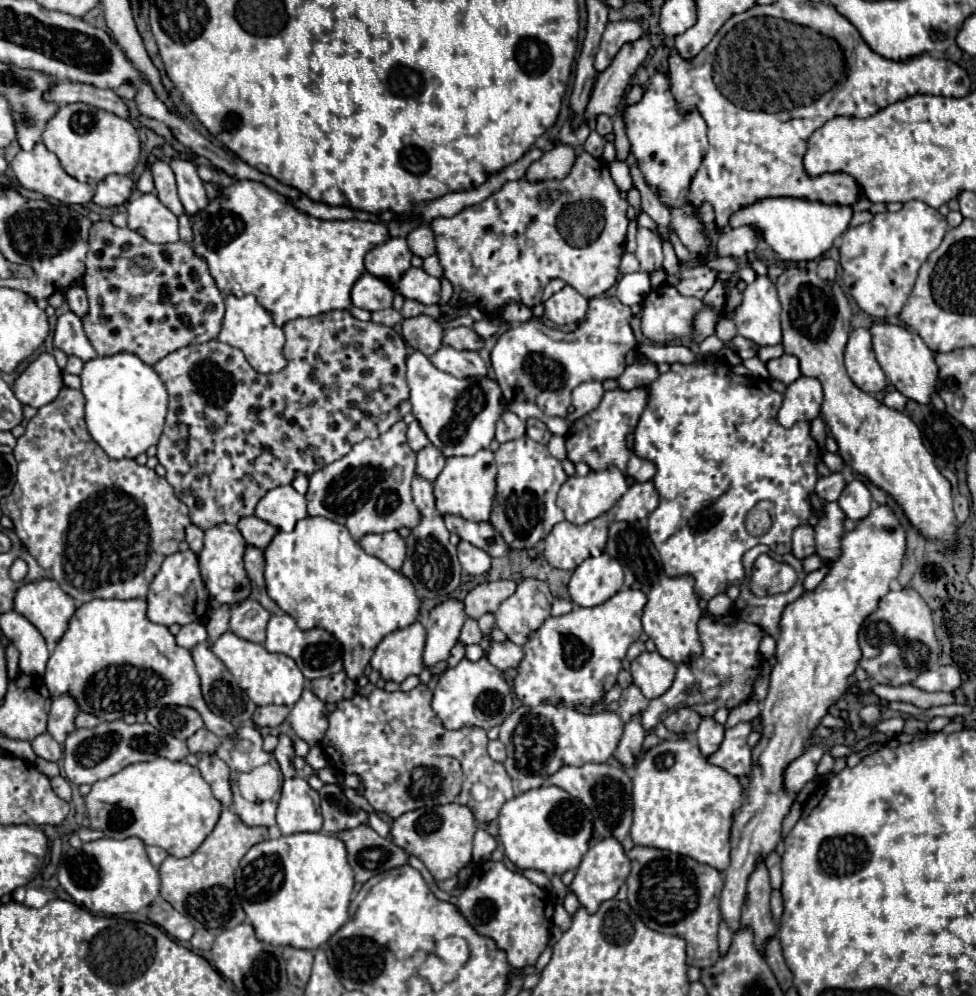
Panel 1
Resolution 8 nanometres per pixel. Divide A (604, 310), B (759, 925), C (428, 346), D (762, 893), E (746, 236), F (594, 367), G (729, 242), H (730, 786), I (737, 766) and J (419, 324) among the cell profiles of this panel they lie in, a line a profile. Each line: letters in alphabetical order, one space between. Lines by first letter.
A F
B D
C J
E G
H
I

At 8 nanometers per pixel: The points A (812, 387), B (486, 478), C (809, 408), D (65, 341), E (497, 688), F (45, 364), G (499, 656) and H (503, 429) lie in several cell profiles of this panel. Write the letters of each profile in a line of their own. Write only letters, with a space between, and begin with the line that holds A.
A C
B
D
E
F
G
H

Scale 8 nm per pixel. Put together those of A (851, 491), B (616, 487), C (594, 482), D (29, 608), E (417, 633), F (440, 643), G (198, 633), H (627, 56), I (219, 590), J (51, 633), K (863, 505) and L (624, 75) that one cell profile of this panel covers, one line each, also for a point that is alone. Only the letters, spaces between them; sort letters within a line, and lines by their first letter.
A K
B C
D J
E
F
G
H L
I

